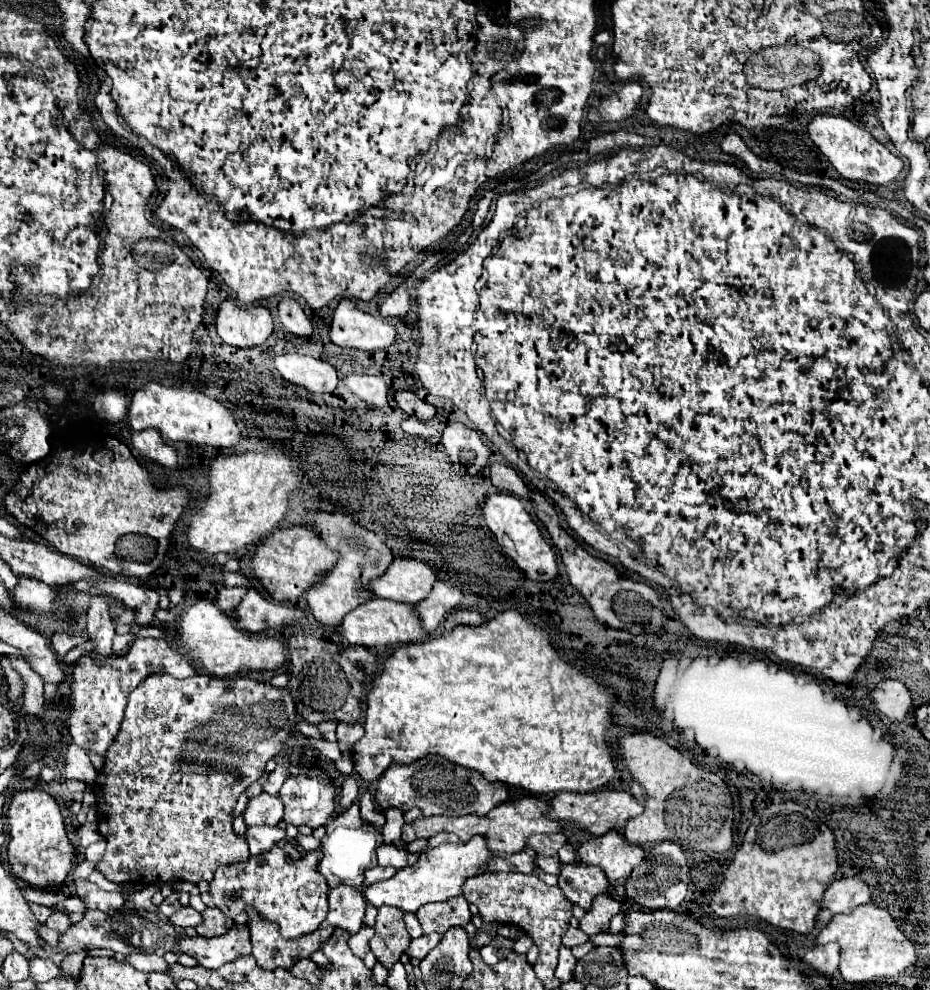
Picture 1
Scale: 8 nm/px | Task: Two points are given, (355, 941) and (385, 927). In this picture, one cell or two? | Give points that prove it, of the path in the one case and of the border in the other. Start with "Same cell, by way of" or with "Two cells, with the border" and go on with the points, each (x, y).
Two cells, with the border (375, 928), (374, 937), (370, 940), (369, 945), (371, 951), (374, 953), (374, 956), (376, 956), (376, 958), (379, 961)

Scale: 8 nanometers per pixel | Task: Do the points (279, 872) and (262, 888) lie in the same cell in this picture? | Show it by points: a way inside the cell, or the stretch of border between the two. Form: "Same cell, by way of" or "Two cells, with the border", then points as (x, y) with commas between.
Same cell, by way of (270, 885)

